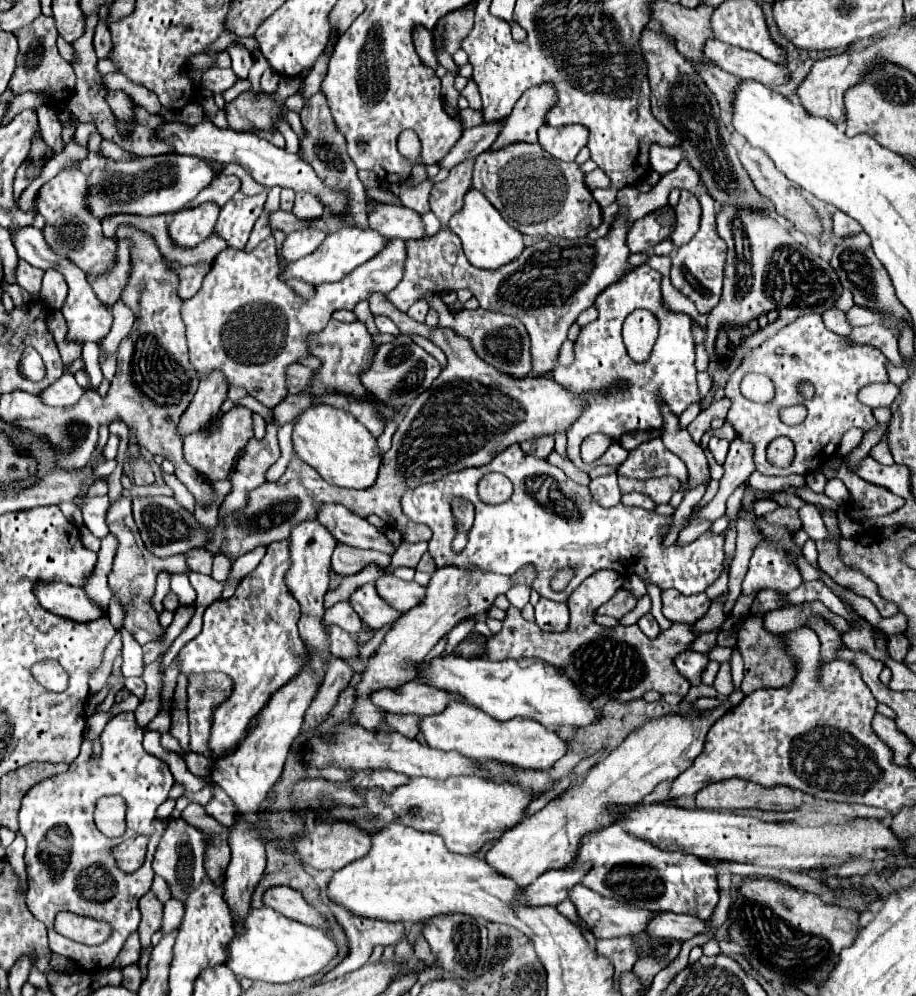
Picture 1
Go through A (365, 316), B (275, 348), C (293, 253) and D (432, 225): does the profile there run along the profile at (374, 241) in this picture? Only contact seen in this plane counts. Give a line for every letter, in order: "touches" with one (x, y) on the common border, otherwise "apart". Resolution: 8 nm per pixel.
A: apart
B: touches (354, 268)
C: touches (310, 252)
D: apart

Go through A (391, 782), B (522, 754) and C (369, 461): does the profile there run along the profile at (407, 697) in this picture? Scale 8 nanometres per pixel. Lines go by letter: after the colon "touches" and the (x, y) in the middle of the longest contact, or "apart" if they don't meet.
A: apart
B: touches (443, 709)
C: apart

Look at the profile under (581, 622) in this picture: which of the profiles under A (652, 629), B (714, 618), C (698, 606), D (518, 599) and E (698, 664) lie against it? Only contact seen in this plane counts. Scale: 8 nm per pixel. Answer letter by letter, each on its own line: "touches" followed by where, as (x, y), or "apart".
A: touches (645, 633)
B: touches (692, 631)
C: touches (682, 623)
D: touches (515, 607)
E: touches (678, 670)

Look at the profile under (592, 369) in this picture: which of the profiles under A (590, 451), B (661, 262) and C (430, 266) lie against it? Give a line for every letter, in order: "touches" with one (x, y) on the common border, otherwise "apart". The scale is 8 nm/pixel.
A: touches (597, 457)
B: touches (654, 269)
C: touches (612, 283)

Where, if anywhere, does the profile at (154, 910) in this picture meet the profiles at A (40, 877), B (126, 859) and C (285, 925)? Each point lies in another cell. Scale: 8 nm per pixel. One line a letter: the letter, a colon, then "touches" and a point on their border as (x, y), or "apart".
A: touches (139, 909)
B: apart
C: apart

